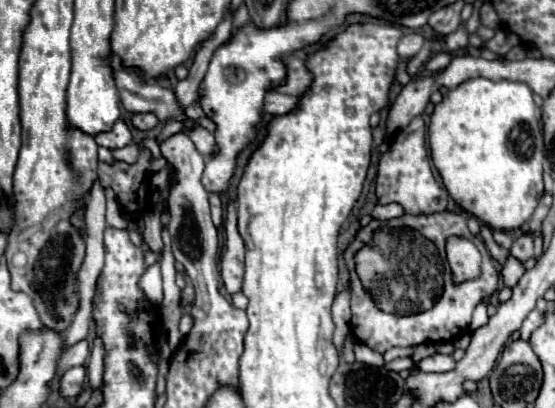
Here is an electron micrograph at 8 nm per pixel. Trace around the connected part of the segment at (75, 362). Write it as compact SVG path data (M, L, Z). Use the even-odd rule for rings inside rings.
M88 340L76 342L76 346L70 346L70 348L66 350L66 354L62 354L60 364L58 364L58 372L64 374L64 372L66 372L68 368L72 368L72 366L82 366L88 354L90 354Z

